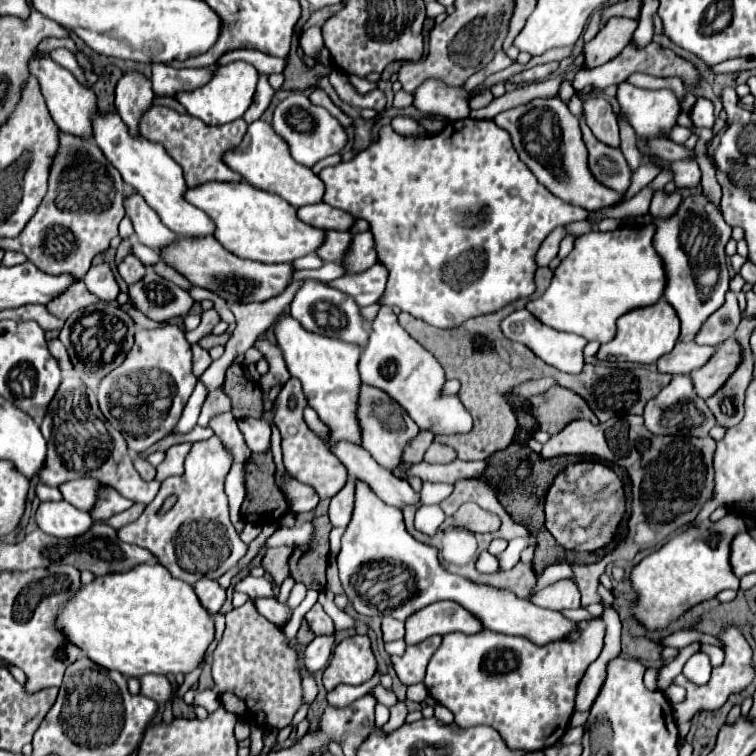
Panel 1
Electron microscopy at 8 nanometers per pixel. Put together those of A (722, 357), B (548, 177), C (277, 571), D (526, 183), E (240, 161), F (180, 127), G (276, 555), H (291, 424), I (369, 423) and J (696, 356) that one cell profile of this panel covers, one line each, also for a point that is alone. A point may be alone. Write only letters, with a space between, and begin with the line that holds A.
A
B
C G
D
E
F
H
I
J

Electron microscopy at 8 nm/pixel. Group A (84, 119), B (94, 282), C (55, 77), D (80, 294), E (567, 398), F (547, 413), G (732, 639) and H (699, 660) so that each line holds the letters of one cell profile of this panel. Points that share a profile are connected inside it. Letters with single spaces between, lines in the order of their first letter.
A C
B
D
E F
G
H

